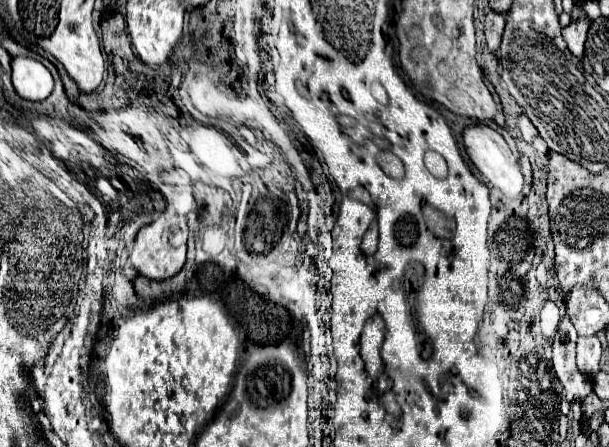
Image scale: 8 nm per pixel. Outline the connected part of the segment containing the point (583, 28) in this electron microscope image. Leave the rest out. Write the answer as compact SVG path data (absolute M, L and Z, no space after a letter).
M580 17L562 29L562 35L564 35L564 41L568 43L568 49L580 59L584 55L584 43L586 43L586 33L590 29L590 23L592 21L588 17Z

